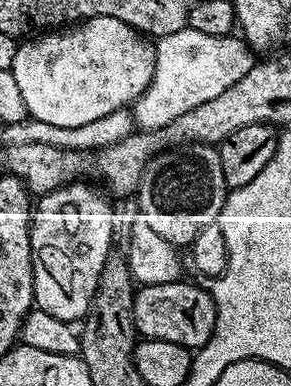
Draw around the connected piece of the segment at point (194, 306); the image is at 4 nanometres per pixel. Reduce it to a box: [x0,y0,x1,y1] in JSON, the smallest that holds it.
[134,279,216,350]

